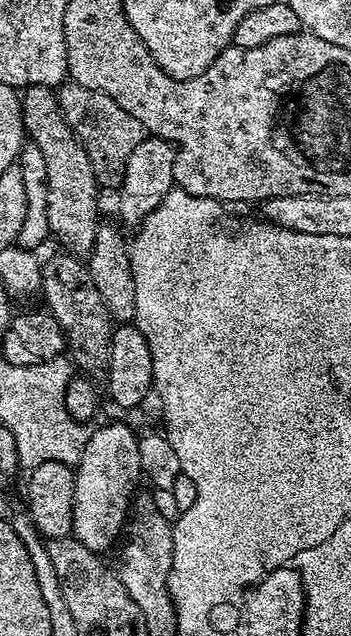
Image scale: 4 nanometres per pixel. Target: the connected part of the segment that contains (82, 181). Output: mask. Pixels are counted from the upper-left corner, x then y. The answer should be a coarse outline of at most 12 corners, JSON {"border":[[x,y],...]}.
{"border":[[25,86],[27,141],[46,160],[46,224],[86,256],[102,224],[90,156],[50,86]]}

